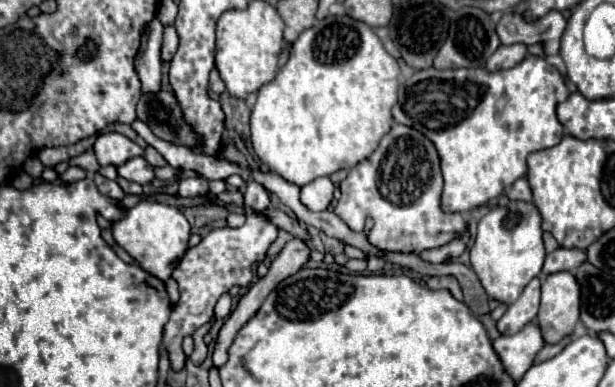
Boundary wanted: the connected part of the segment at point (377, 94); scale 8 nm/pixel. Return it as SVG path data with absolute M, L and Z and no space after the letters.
M328 16L316 22L292 44L288 62L276 78L258 90L258 102L250 116L252 146L258 158L272 172L298 186L366 160L378 148L382 136L390 132L390 110L398 100L398 62L384 50L368 24L350 16Z

